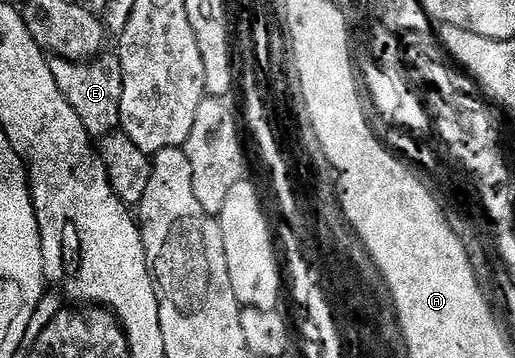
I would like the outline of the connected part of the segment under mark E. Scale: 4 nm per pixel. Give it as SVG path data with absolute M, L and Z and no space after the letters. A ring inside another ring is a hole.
M104 51L91 63L81 63L60 56L53 56L48 66L62 91L62 95L74 107L82 127L86 127L89 137L99 139L107 133L120 129L120 104L122 103L122 67L115 52ZM93 64L93 65L90 65Z

